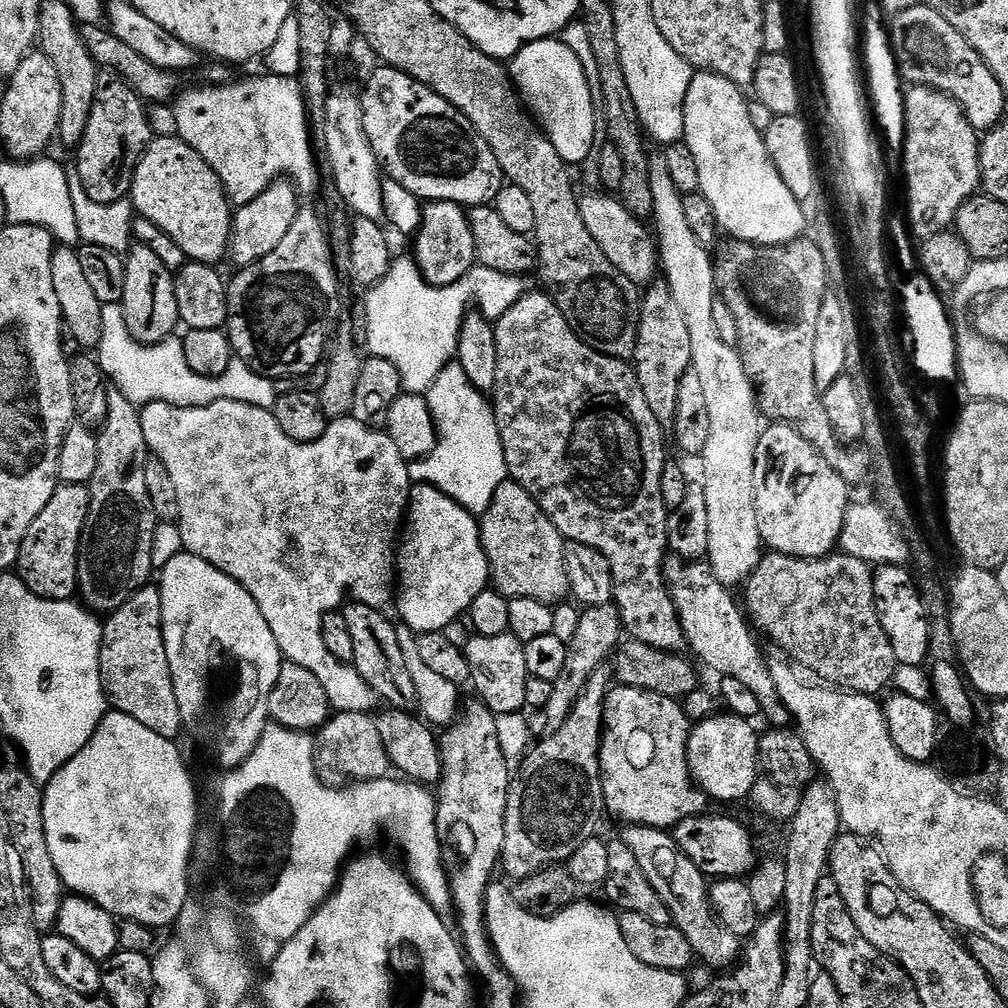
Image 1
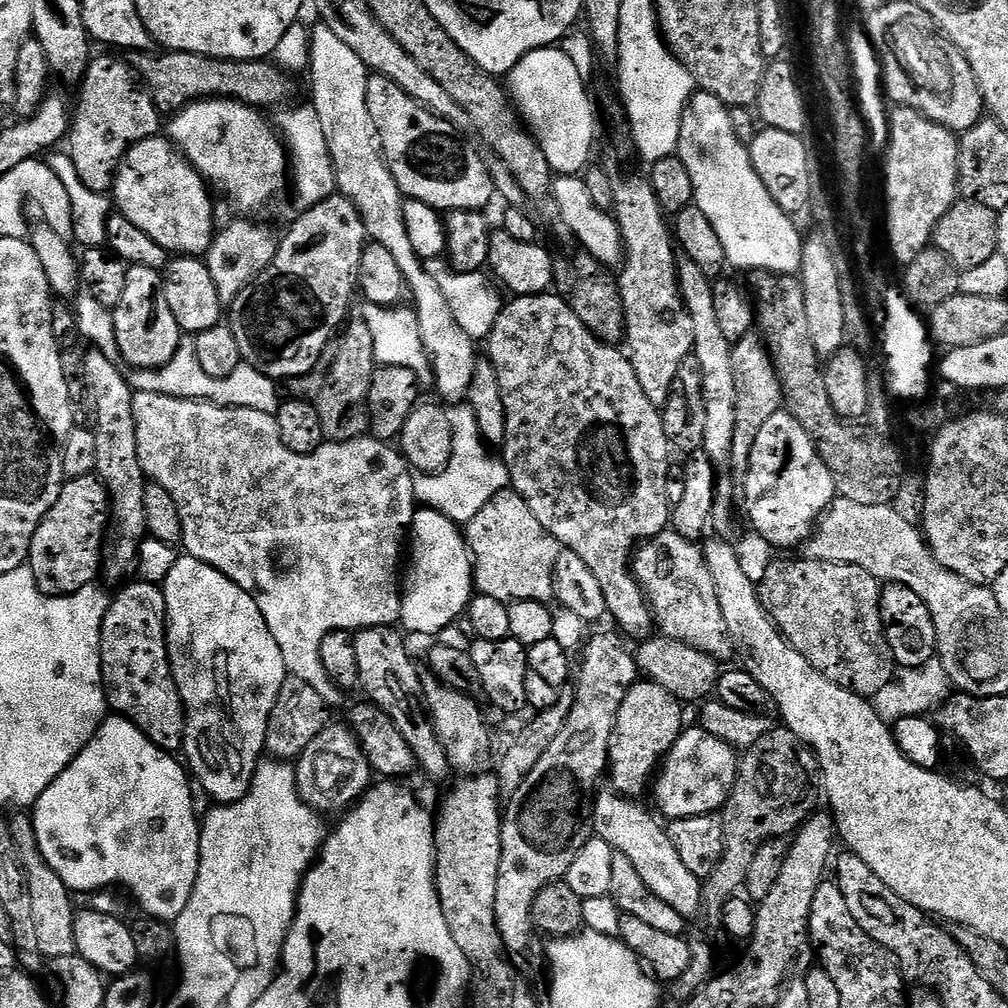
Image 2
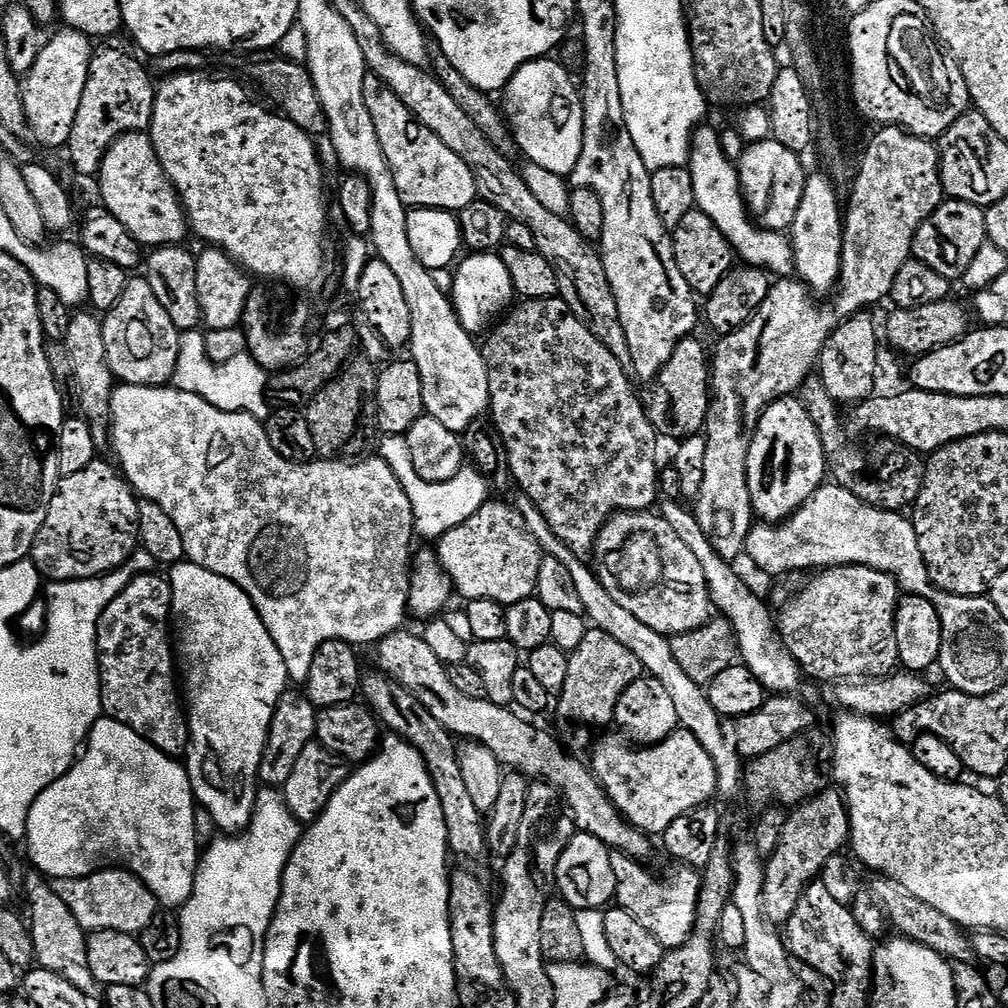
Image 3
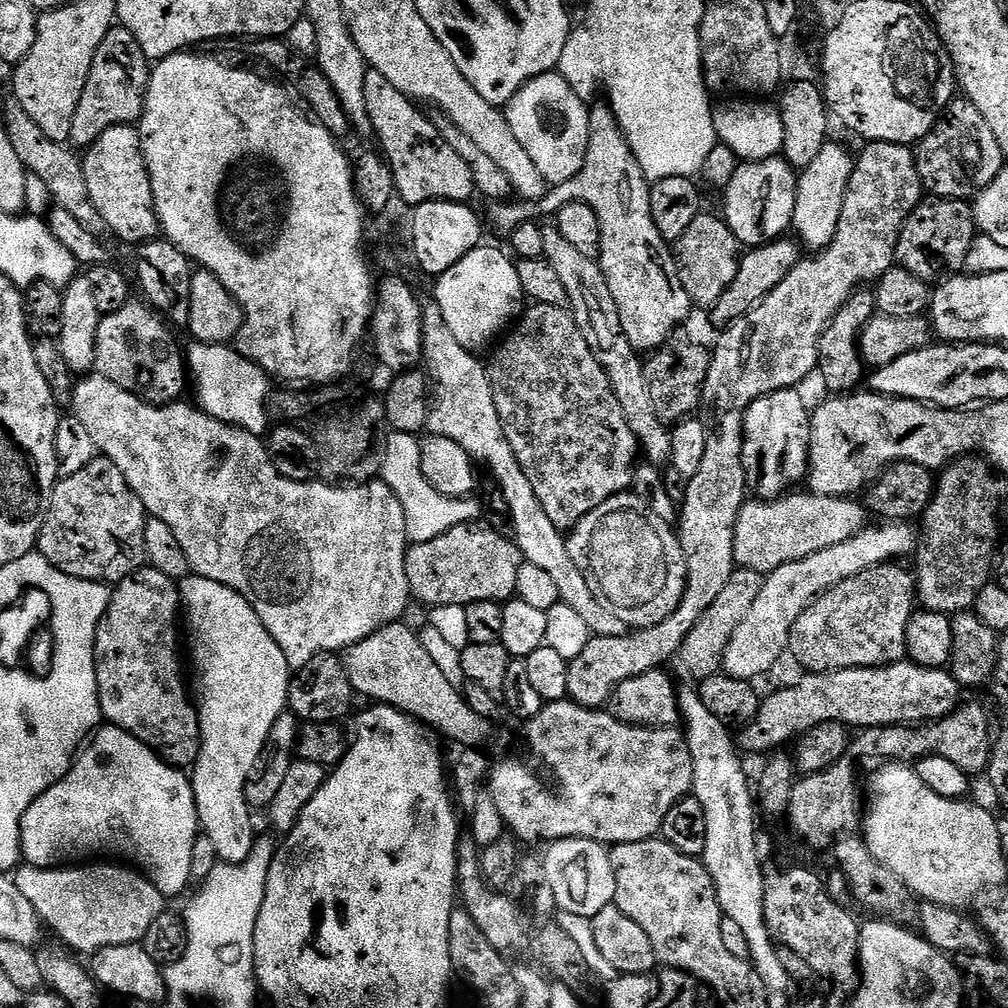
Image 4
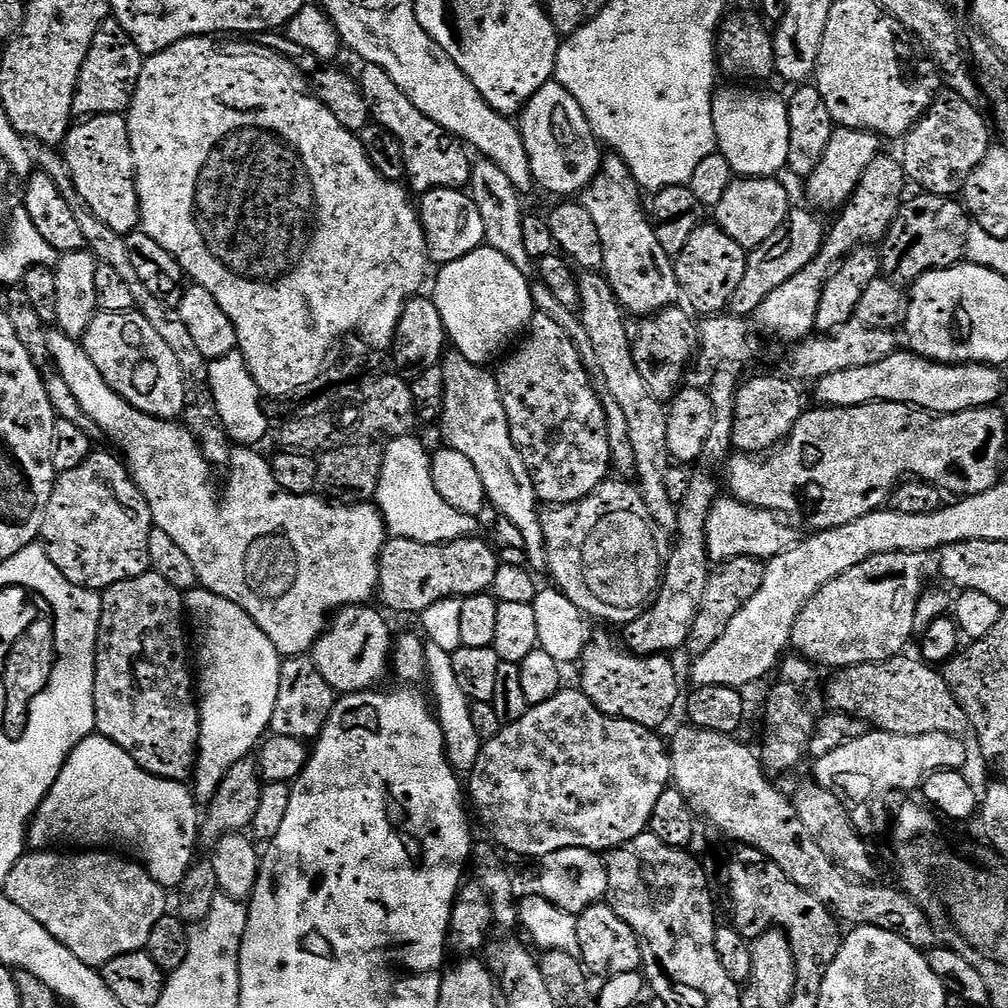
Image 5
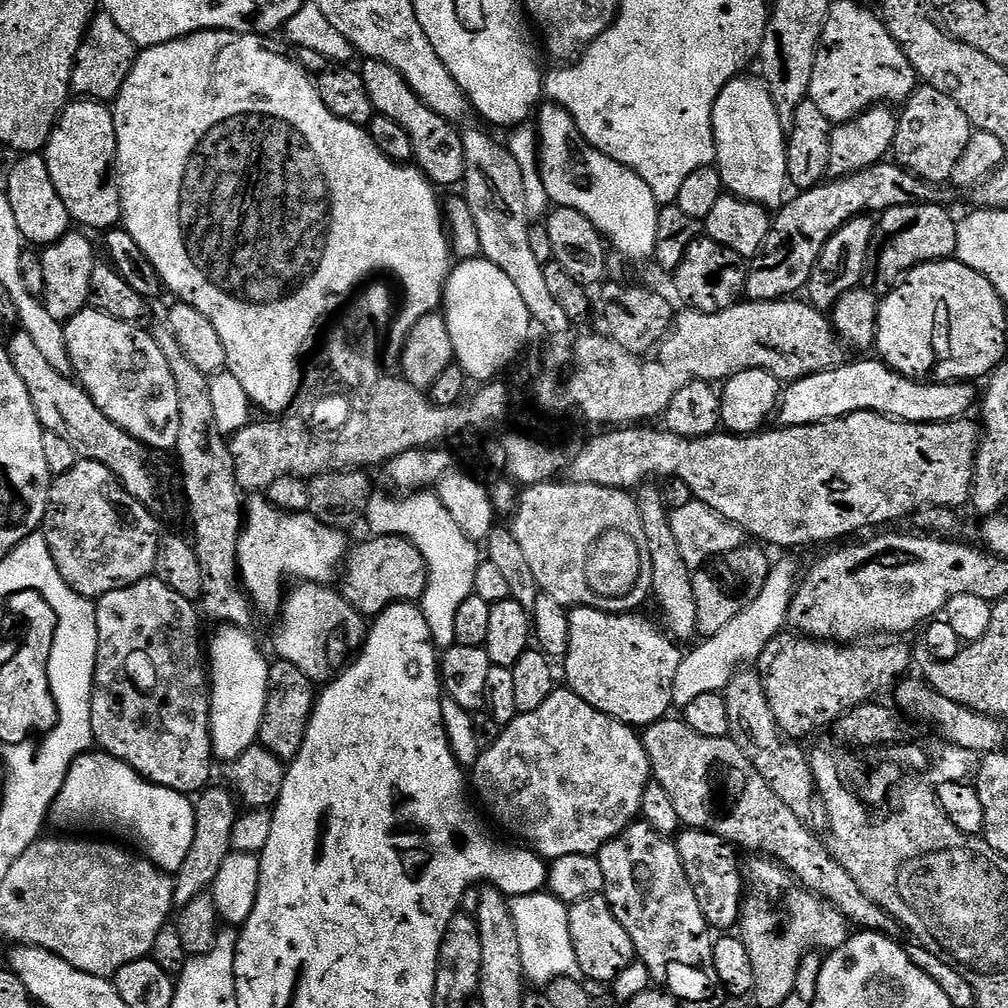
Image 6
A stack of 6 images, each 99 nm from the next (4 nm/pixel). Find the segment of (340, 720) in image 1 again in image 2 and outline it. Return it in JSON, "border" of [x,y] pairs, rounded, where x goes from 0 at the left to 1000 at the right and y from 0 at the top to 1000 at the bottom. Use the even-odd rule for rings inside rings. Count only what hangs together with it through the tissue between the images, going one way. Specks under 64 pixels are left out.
{"border":[[[326,717],[325,721],[300,744],[293,755],[294,782],[305,798],[318,808],[336,807],[353,797],[371,777],[371,767],[356,734],[348,721],[340,717]]]}

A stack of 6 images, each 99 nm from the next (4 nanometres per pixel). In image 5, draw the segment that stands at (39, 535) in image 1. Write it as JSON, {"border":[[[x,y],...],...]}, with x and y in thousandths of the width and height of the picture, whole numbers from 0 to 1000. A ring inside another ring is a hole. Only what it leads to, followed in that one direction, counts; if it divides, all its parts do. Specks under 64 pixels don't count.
{"border":[[[92,447],[87,456],[73,466],[65,466],[56,473],[50,498],[46,502],[46,514],[42,518],[40,536],[54,562],[67,576],[78,583],[102,588],[103,584],[122,575],[137,573],[149,563],[149,530],[152,526],[151,511],[145,494],[131,477],[126,463],[114,451]]]}

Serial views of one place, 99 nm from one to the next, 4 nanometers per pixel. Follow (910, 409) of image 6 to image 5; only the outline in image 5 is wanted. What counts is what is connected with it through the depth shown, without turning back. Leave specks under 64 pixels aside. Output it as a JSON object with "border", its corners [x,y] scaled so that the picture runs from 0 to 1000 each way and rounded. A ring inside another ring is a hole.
{"border":[[[891,347],[883,355],[879,355],[879,359],[870,359],[868,363],[851,363],[851,367],[831,367],[831,371],[823,371],[819,375],[809,378],[810,393],[814,402],[822,405],[842,405],[843,403],[851,403],[852,401],[866,401],[872,397],[879,399],[891,399],[892,401],[904,401],[906,405],[915,405],[919,409],[926,411],[943,411],[946,409],[957,409],[963,405],[979,405],[989,400],[988,396],[992,393],[992,388],[996,385],[996,377],[992,374],[993,366],[983,361],[932,361],[930,357],[920,357],[918,353],[911,353],[904,347]]]}

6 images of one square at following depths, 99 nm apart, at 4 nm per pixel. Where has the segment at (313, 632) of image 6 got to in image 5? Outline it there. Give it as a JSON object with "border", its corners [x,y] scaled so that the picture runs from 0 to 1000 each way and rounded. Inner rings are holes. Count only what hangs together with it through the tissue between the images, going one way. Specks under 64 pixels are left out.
{"border":[[[369,601],[339,603],[328,612],[323,626],[313,634],[308,654],[319,673],[335,688],[372,684],[387,671],[387,660],[391,655],[391,630],[388,621],[381,616],[382,608],[377,607],[372,607]]]}

